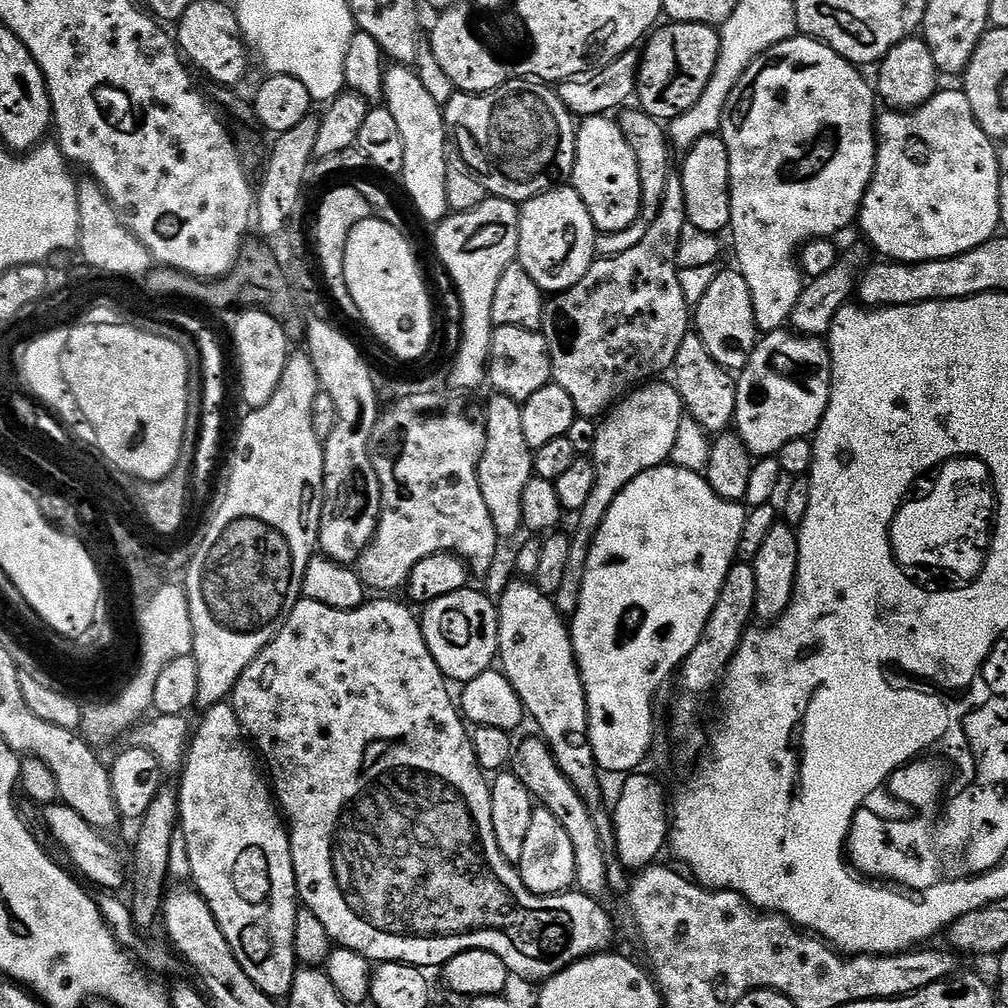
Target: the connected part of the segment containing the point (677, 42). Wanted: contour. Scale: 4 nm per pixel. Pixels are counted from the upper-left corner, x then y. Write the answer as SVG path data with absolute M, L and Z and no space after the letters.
M664 22L647 37L643 48L644 52L639 53L640 69L636 71L634 93L635 99L640 99L640 111L661 122L686 114L686 110L702 98L702 90L706 90L706 82L710 82L710 74L717 65L719 31L711 24Z

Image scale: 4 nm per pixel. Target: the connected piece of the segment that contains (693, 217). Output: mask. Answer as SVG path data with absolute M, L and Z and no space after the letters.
M719 135L703 136L683 153L684 165L678 169L682 182L682 194L686 202L688 223L698 230L720 234L731 225L730 218L730 158Z

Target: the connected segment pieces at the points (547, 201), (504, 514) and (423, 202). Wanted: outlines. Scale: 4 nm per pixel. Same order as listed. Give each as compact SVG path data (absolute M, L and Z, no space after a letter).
M557 186L528 200L520 208L520 229L518 230L518 263L524 267L526 274L538 282L538 286L546 294L564 292L577 284L590 270L593 260L597 259L596 238L598 230L590 218L590 210L582 202L582 198L571 186Z
M492 394L484 409L484 448L476 463L476 478L486 501L486 510L494 522L494 530L500 537L514 535L525 523L522 518L522 490L532 481L533 449L528 447L526 434L522 434L521 401Z
M403 64L385 67L382 104L394 114L394 123L402 134L402 181L417 214L431 222L443 220L450 212L446 202L446 150L450 136L444 126L442 105L430 98L416 71Z

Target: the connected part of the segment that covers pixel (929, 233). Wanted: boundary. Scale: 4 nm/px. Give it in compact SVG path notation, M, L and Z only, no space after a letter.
M938 90L926 103L911 110L884 110L879 113L876 122L876 169L872 175L870 186L866 190L864 200L860 204L858 225L864 231L867 243L881 252L881 257L902 264L917 264L927 260L954 258L958 254L966 254L966 250L974 250L974 246L982 246L982 242L992 239L1000 228L1000 153L997 145L984 133L982 126L974 118L974 110L970 110L970 102L963 90L944 92Z

